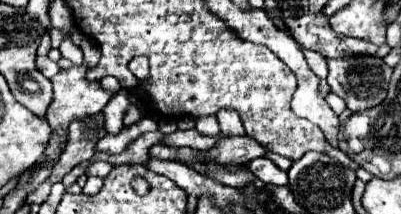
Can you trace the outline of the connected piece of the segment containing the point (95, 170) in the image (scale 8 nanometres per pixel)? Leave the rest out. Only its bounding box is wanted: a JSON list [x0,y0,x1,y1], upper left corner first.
[87,162,111,178]

